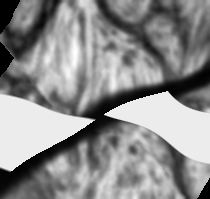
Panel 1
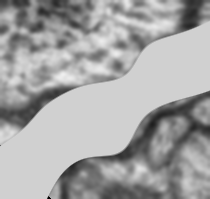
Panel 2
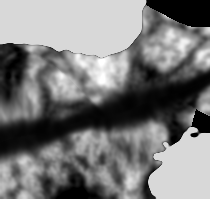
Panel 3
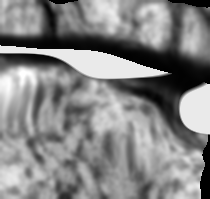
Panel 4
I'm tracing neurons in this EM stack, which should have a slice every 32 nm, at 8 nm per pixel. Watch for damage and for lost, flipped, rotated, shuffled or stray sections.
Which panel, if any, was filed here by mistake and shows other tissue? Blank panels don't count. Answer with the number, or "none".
none

